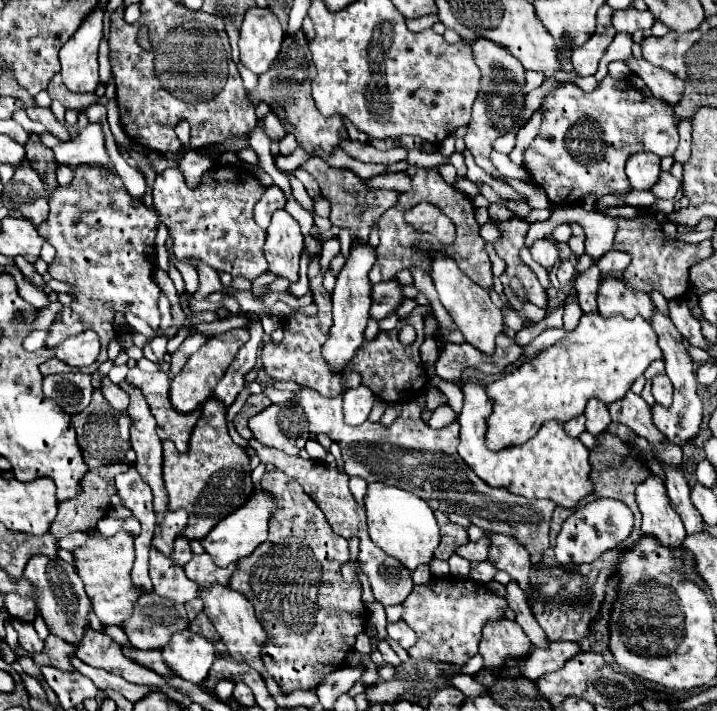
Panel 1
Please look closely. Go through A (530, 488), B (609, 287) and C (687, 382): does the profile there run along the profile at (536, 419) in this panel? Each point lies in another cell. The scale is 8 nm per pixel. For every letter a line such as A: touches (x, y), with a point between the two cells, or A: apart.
A: touches (514, 443)
B: touches (623, 316)
C: touches (658, 339)

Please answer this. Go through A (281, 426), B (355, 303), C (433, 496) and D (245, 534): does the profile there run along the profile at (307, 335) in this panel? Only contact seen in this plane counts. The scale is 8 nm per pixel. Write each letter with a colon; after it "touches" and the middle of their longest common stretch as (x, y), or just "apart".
A: apart
B: touches (327, 338)
C: touches (320, 393)
D: apart

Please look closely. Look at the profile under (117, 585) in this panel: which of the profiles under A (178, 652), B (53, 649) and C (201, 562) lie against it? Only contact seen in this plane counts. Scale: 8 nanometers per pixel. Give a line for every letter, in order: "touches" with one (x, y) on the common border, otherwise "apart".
A: apart
B: apart
C: apart

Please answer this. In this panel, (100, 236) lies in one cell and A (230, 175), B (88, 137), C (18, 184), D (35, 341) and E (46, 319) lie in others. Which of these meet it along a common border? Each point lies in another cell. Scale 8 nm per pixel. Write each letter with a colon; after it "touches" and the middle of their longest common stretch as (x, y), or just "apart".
A: touches (157, 214)
B: touches (95, 165)
C: touches (47, 210)
D: touches (46, 337)
E: touches (55, 317)

